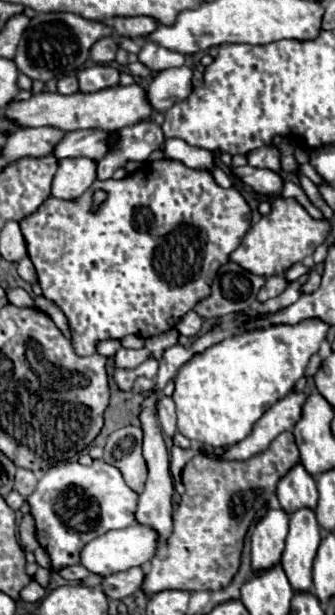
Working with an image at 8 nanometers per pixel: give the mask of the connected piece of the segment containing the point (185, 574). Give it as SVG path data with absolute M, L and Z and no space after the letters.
M291 431L281 433L271 443L271 449L267 447L247 461L195 455L183 469L185 493L173 513L173 533L151 559L151 569L143 583L147 595L165 589L219 591L227 587L239 569L243 539L257 509L267 505L279 479L299 461L299 449Z

